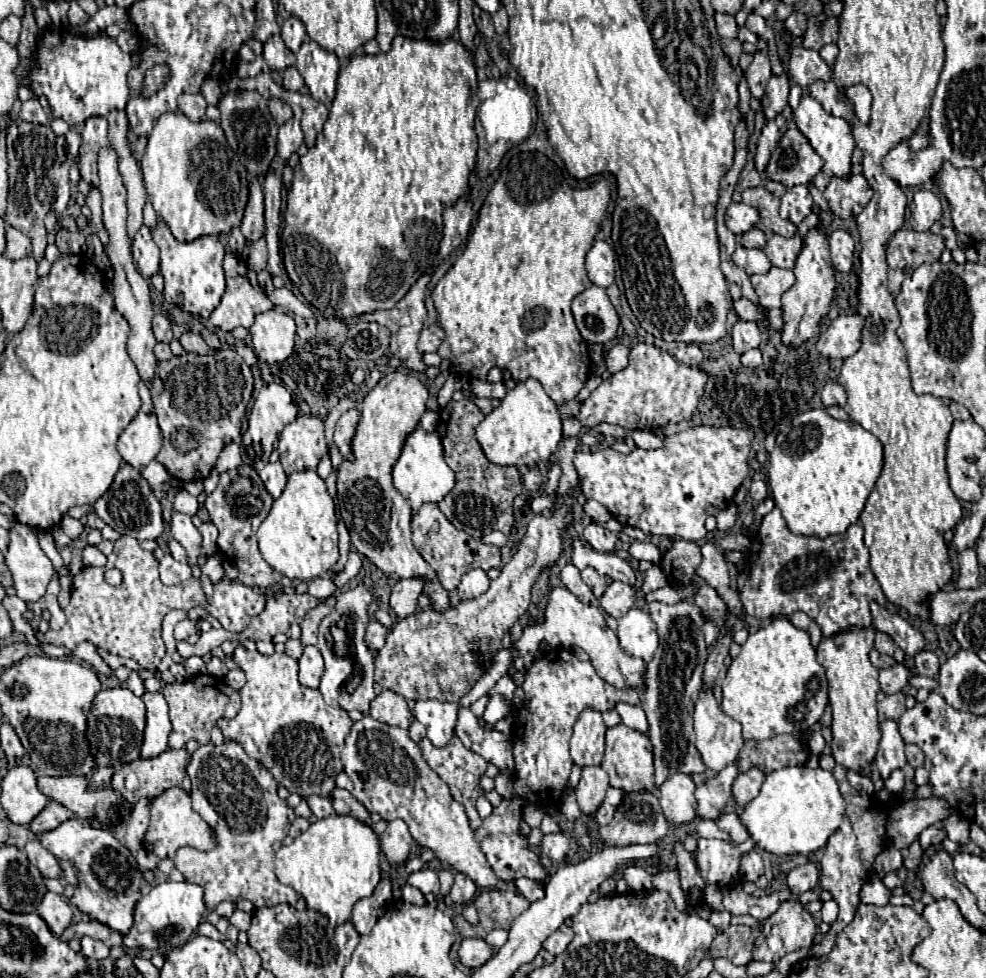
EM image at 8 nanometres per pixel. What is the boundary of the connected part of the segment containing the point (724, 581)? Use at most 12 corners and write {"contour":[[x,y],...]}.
{"contour":[[702,545],[696,573],[718,591],[728,611],[742,619],[744,605],[732,587],[724,555]]}

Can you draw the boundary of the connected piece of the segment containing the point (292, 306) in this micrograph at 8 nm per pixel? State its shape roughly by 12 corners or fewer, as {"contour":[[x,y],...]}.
{"contour":[[286,287],[274,289],[270,301],[274,307],[304,318],[316,315]]}

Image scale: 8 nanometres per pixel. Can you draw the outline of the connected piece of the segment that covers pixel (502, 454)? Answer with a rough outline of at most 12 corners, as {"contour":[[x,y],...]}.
{"contour":[[536,379],[508,391],[476,427],[486,459],[534,467],[562,421]]}

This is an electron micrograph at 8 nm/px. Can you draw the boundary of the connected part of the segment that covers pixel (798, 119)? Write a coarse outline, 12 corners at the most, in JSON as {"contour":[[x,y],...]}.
{"contour":[[804,91],[794,123],[830,177],[850,175],[856,147],[844,119]]}

